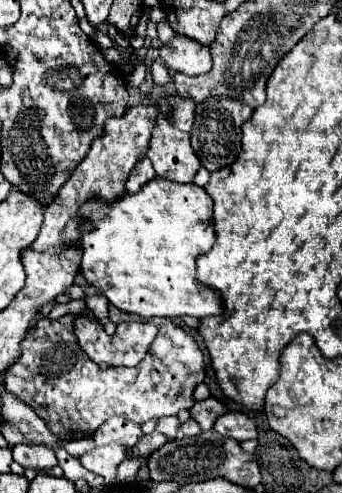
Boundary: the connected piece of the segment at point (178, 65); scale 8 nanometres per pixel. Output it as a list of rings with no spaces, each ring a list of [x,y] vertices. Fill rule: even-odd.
[[[175,35],[171,43],[161,45],[159,55],[165,67],[185,75],[203,75],[209,73],[213,67],[209,49],[183,35]]]

